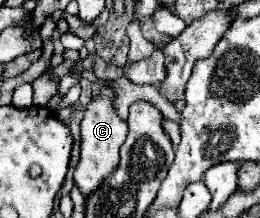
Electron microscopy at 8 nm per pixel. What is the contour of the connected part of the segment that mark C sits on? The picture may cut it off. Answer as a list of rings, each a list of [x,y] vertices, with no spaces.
[[[102,87],[88,103],[88,107],[84,111],[84,119],[80,121],[82,141],[80,141],[80,161],[74,169],[74,181],[82,189],[84,197],[88,197],[96,187],[100,187],[104,177],[108,177],[116,169],[118,149],[128,135],[126,121],[120,119],[114,109],[114,97],[116,97],[116,93],[110,87]]]

